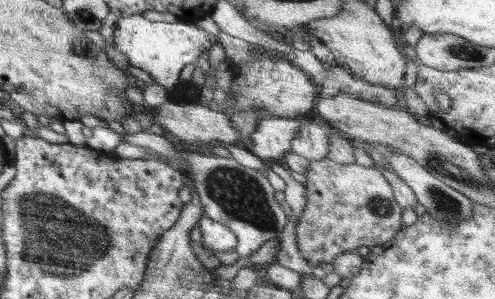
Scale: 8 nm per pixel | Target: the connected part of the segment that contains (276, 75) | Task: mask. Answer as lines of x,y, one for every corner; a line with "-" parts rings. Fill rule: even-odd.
220,31
217,40
224,47
225,54
230,57
235,74
231,88
233,94
233,105
230,114
249,108
263,107
266,111
260,118
269,119
270,117
280,117
285,119
304,118
308,116
310,109
316,101
316,89
312,78
300,68
278,58
276,55
272,60
254,60
250,62
250,44
244,40
229,36
-
246,62
246,66
244,66
-
244,66
244,68
242,68

